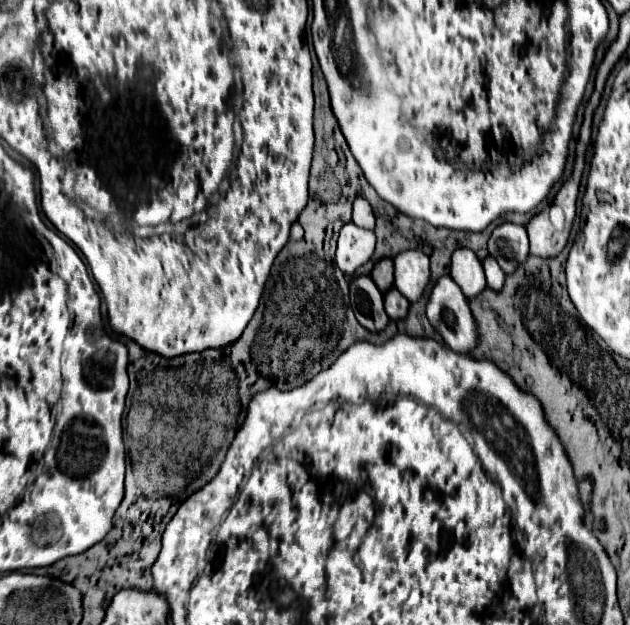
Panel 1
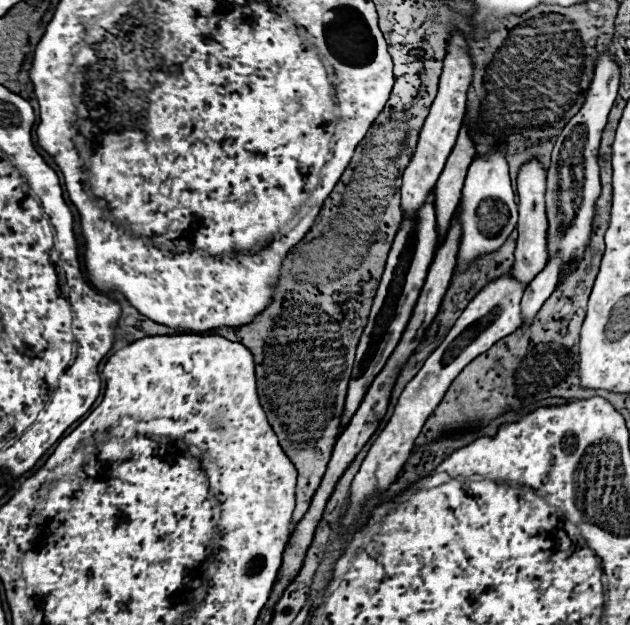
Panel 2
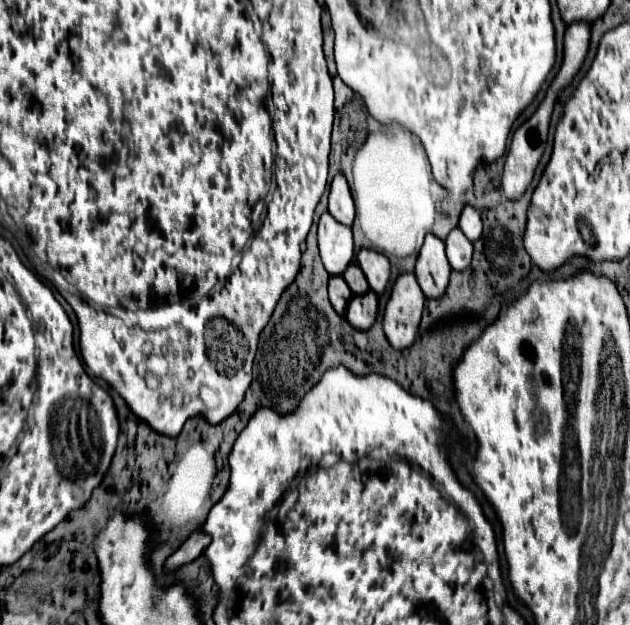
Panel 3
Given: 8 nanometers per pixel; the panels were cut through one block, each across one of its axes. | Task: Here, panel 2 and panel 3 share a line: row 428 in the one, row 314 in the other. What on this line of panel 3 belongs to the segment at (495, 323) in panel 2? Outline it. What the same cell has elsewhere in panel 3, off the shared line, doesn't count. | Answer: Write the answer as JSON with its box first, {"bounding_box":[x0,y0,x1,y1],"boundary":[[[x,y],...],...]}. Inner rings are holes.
{"bounding_box":[382,274,424,348],"boundary":[[[400,274],[392,286],[384,308],[382,328],[392,348],[410,348],[418,336],[418,326],[424,310],[424,294],[414,274]]]}

